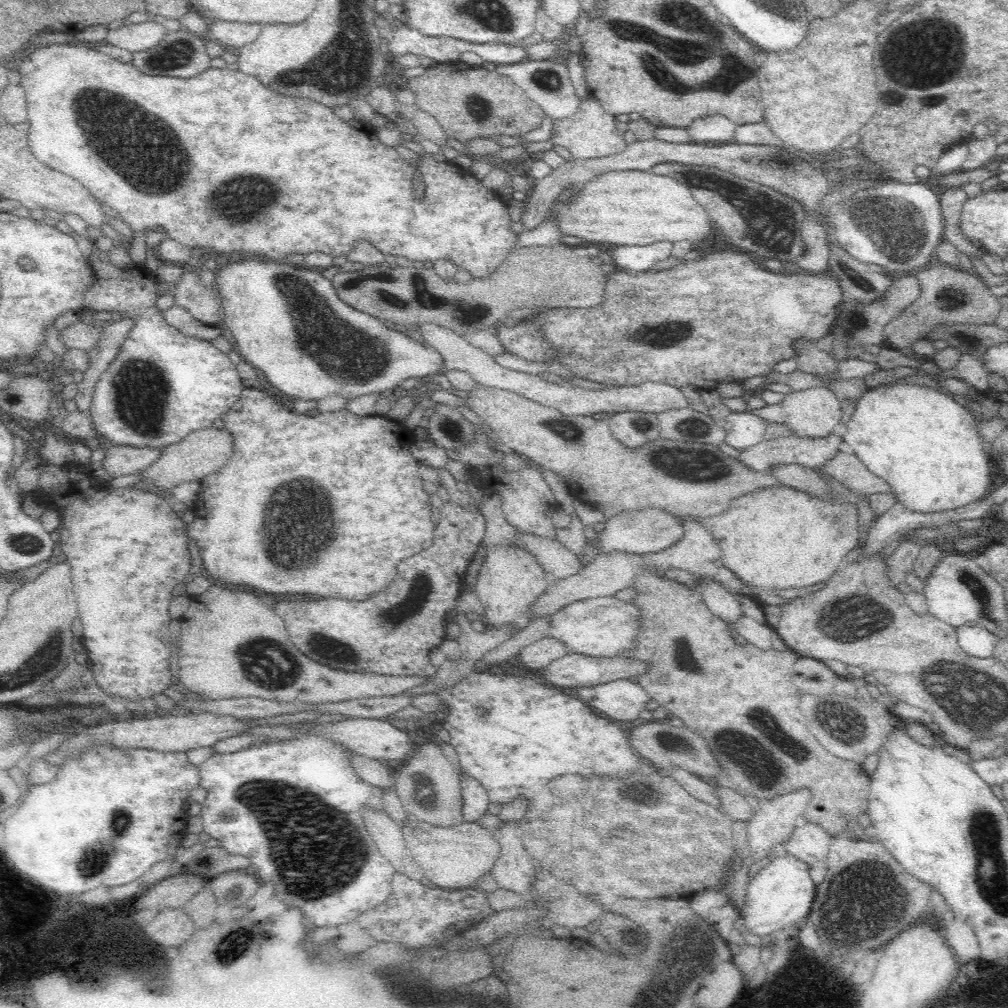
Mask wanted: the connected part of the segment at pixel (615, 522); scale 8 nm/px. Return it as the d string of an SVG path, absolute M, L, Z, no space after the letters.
M649 508L639 511L624 511L611 516L604 522L604 528L596 532L593 538L586 538L586 545L593 551L600 553L611 553L612 551L624 554L646 554L646 552L660 552L674 544L682 535L682 523L676 520L673 514L662 509Z

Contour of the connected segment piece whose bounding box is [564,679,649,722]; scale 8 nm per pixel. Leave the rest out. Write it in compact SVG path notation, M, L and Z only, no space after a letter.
M616 679L594 688L566 688L566 694L578 696L597 714L610 716L614 720L634 720L645 709L649 694L638 683L630 679Z

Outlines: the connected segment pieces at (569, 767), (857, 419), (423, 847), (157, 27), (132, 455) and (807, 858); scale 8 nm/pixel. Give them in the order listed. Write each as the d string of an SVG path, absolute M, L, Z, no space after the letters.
M469 672L458 684L436 692L448 706L443 728L451 734L450 744L456 749L462 770L488 790L492 802L508 804L528 796L532 802L536 792L556 776L628 776L640 768L638 756L630 750L624 730L606 718L596 716L580 700L574 700L556 688L548 688L522 676L494 676L488 672Z
M900 384L896 386L889 387L877 387L875 390L866 391L858 401L856 409L852 414L849 422L845 424L846 432L841 437L843 444L850 450L858 460L868 471L872 472L873 475L880 477L880 479L886 481L890 485L890 493L892 498L896 499L896 503L904 505L910 511L916 511L918 513L941 513L953 508L963 507L965 504L970 504L978 499L982 499L988 494L988 490L991 485L990 477L990 465L993 463L994 458L984 452L982 449L982 441L980 433L977 430L977 420L973 412L968 411L966 408L960 406L956 403L950 396L942 394L938 390L933 390L932 388L924 388L918 384Z
M415 819L413 820L414 824L404 824L402 828L404 828L406 840L408 840L408 846L412 848L414 858L418 860L418 864L424 870L424 876L428 880L432 880L434 884L438 884L442 888L466 888L466 886L470 887L470 884L474 884L480 876L484 876L484 874L488 874L492 870L492 864L497 859L496 852L500 852L500 844L492 838L490 830L486 830L486 828L482 828L482 826L474 824L474 822L462 822L458 826L444 828L424 823L423 821L418 824Z
M159 20L118 25L114 28L116 30L110 30L104 41L128 52L148 50L156 46L168 33Z
M113 445L105 450L101 467L112 477L138 473L160 458L160 449Z
M806 824L806 826L800 826L794 830L788 844L784 844L784 848L798 860L802 860L806 864L814 864L814 862L826 860L830 840L832 838L820 826Z

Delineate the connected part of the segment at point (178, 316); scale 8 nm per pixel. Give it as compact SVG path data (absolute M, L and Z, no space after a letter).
M173 305L163 311L163 320L182 334L195 339L211 341L226 333L222 325L210 326L195 320L184 308Z

